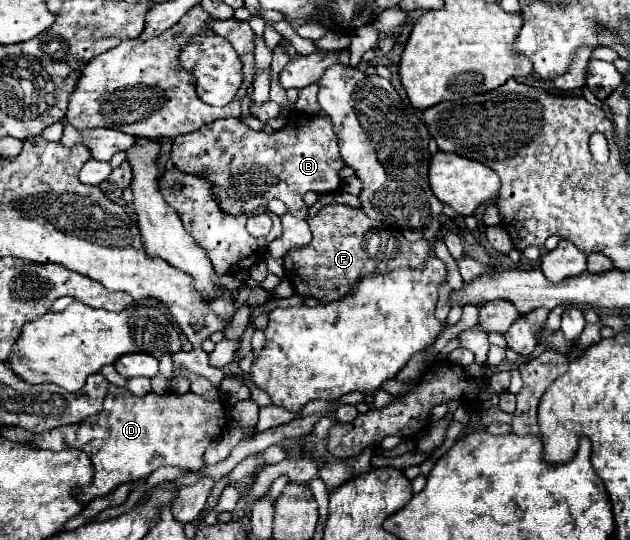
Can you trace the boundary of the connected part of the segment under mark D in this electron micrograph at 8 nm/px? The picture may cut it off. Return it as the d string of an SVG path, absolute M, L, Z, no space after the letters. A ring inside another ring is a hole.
M111 385L99 415L85 419L85 423L43 431L33 437L33 443L53 451L73 447L89 455L95 467L95 477L85 491L77 491L77 499L89 503L95 497L105 497L121 483L145 479L163 465L199 471L203 467L205 449L219 439L225 425L227 414L221 401L209 401L191 391L185 395L175 395L171 391L157 395L151 391L145 397L137 397L123 387Z

